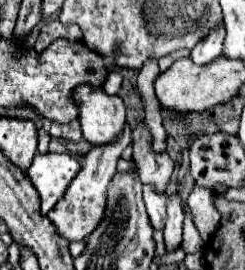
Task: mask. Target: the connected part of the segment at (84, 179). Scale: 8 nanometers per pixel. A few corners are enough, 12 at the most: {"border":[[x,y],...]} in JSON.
{"border":[[129,124],[93,146],[77,180],[47,214],[57,234],[83,240],[101,220],[105,188],[131,142]]}

